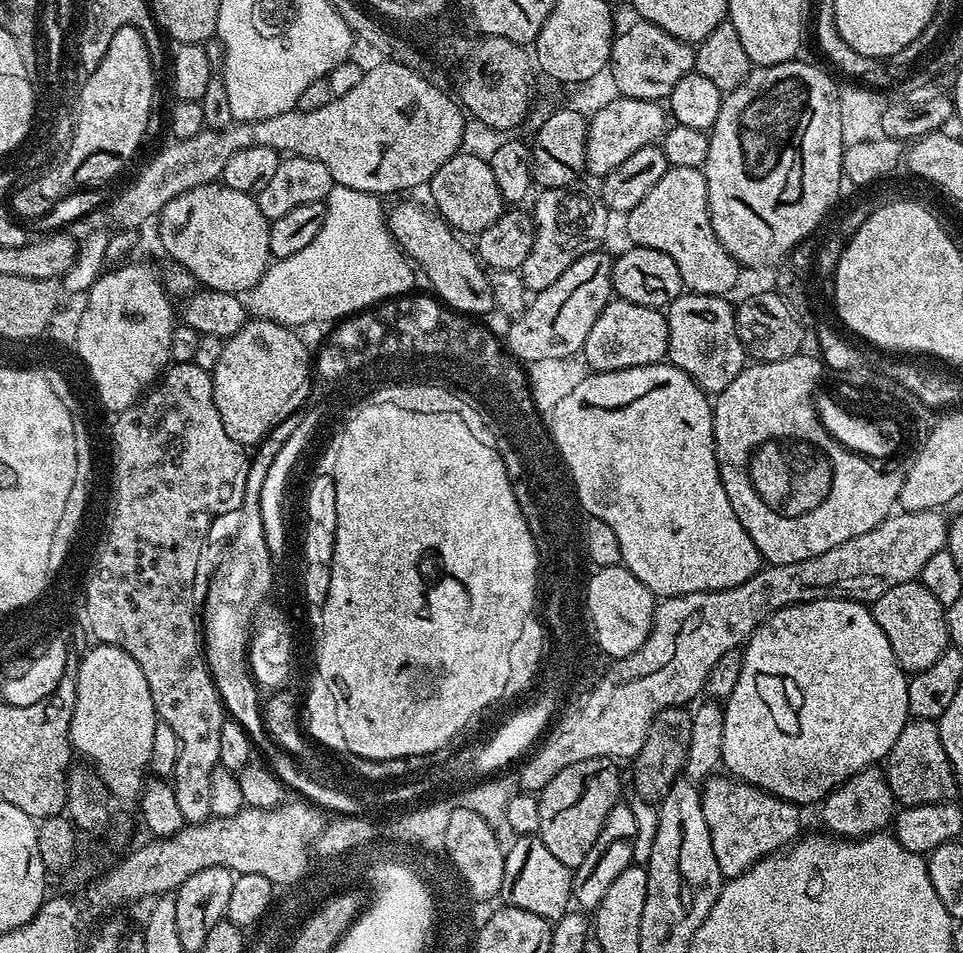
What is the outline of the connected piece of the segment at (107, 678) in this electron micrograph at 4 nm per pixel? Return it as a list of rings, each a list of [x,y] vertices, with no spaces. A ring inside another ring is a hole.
[[[97,643],[80,656],[76,701],[70,722],[72,747],[91,764],[108,788],[109,797],[135,801],[146,779],[144,771],[156,748],[158,717],[138,662],[118,646]]]

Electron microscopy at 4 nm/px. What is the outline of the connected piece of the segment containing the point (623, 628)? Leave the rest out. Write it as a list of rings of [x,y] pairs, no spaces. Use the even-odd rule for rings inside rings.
[[[620,564],[598,568],[587,608],[587,615],[595,625],[594,644],[613,661],[631,656],[642,646],[642,642],[646,642],[657,603],[657,597],[649,588],[642,586],[642,582],[638,582],[628,568]]]

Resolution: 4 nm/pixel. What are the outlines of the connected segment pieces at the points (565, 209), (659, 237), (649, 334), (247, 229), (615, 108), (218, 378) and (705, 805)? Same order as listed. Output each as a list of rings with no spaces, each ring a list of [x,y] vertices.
[[[571,187],[566,188],[545,188],[535,197],[536,209],[531,209],[530,215],[536,226],[534,234],[534,242],[530,246],[530,254],[526,254],[526,262],[522,262],[519,268],[522,282],[527,286],[529,293],[536,292],[547,293],[554,286],[554,282],[558,282],[558,278],[562,278],[562,274],[566,270],[570,270],[570,266],[574,266],[574,262],[578,262],[578,258],[582,258],[587,252],[597,251],[601,247],[600,244],[608,236],[608,216],[610,217],[610,209],[607,204],[596,200],[592,196],[583,196],[580,192],[572,192]]]
[[[669,167],[654,190],[626,214],[628,236],[637,248],[662,250],[670,254],[682,274],[682,282],[689,292],[707,296],[724,296],[740,280],[741,265],[718,242],[708,209],[708,187],[699,168]]]
[[[616,298],[603,308],[593,329],[587,334],[582,357],[584,356],[591,371],[613,372],[661,363],[667,357],[668,344],[668,319],[663,311]]]
[[[223,183],[203,184],[194,190],[178,194],[166,202],[158,217],[160,223],[160,244],[168,251],[169,261],[181,264],[194,274],[197,285],[213,288],[219,292],[247,293],[262,278],[270,263],[269,221],[258,210],[255,195],[242,190],[230,190]]]
[[[629,96],[615,98],[604,104],[588,120],[588,141],[586,142],[586,172],[590,177],[603,178],[610,174],[630,154],[642,150],[648,144],[656,144],[666,131],[666,108],[663,103],[655,100],[639,100]]]
[[[252,318],[238,334],[225,339],[218,366],[211,372],[214,406],[218,406],[226,434],[241,446],[259,444],[282,418],[290,418],[308,403],[314,356],[296,332],[275,320]]]
[[[709,776],[700,788],[700,801],[702,814],[706,816],[706,826],[710,828],[710,843],[714,846],[714,858],[718,858],[721,877],[741,876],[750,870],[752,864],[789,847],[801,835],[801,809],[797,805],[771,796],[735,776]]]

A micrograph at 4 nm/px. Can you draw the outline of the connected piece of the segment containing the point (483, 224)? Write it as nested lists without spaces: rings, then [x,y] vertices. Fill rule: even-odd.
[[[466,152],[456,153],[444,162],[428,181],[426,188],[432,191],[432,200],[436,203],[434,206],[439,217],[460,234],[479,234],[494,226],[506,206],[487,160]]]

